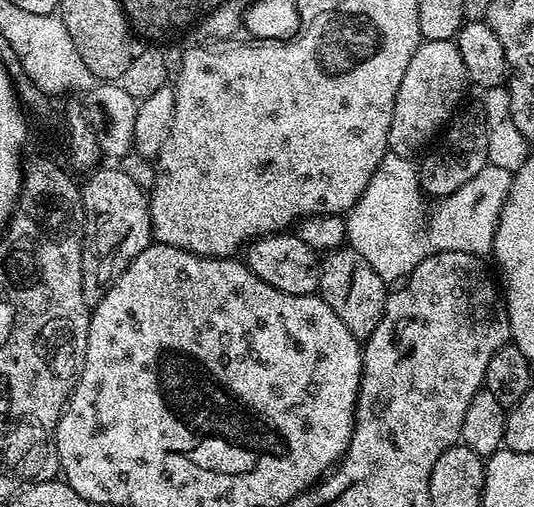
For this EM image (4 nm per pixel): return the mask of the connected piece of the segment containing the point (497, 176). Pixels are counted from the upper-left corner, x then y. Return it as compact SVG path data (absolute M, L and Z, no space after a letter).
M388 154L377 166L373 178L369 178L369 186L365 186L359 201L346 213L347 244L357 254L361 254L361 258L369 262L369 266L373 266L373 270L377 270L377 274L381 274L381 278L388 282L402 281L410 276L422 260L438 252L468 252L474 256L490 257L495 246L497 222L511 189L512 175L509 170L488 163L481 174L477 174L477 178L469 178L469 182L465 182L465 186L461 186L453 194L436 199L432 203L435 205L431 208L431 217L427 220L428 201L425 199L423 187L419 185L416 165L406 156Z

